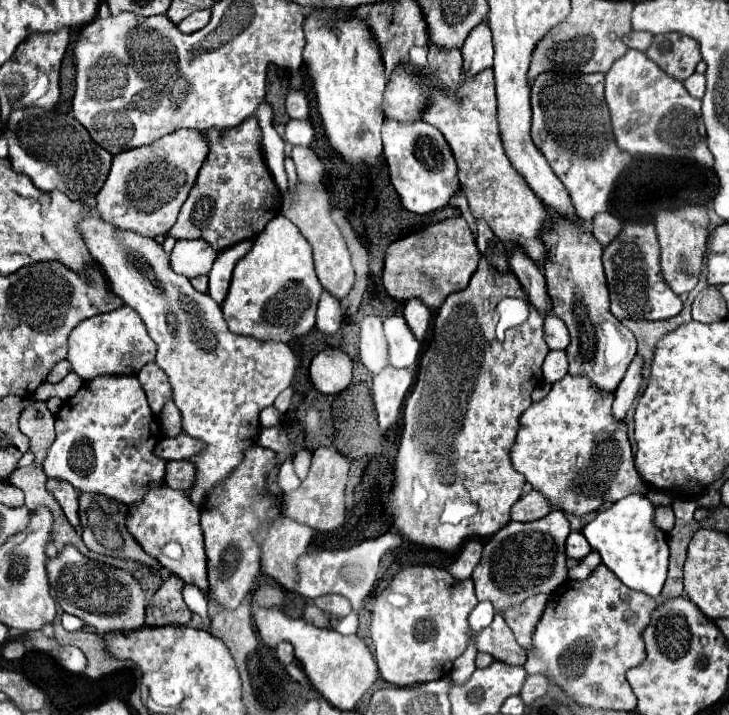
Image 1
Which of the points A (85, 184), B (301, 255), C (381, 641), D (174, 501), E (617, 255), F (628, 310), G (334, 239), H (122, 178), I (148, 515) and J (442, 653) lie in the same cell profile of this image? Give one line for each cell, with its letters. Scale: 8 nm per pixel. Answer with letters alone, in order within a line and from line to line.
A
B
C J
D I
E F
G
H

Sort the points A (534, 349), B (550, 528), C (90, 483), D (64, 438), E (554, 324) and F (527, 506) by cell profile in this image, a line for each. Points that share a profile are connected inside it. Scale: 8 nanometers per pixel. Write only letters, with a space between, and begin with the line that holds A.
A
B
C D
E
F

